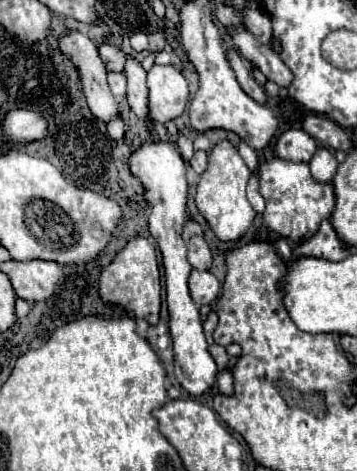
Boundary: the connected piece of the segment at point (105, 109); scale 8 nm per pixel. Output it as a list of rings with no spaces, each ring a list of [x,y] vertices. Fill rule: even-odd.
[[[67,30],[67,34],[61,38],[61,52],[69,56],[81,72],[83,92],[89,102],[91,114],[105,124],[117,118],[119,102],[111,94],[111,88],[107,84],[105,64],[101,62],[91,38],[79,34],[77,30]]]

